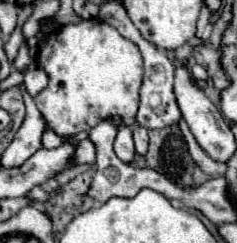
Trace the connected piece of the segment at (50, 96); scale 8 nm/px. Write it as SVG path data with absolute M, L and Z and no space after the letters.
M96 18L80 20L78 24L66 24L38 44L36 60L48 74L48 86L34 98L34 102L46 118L48 128L58 136L66 138L82 130L92 130L100 120L110 116L122 116L126 124L134 122L134 112L138 112L138 88L142 84L142 54L138 46L120 36L114 26Z

